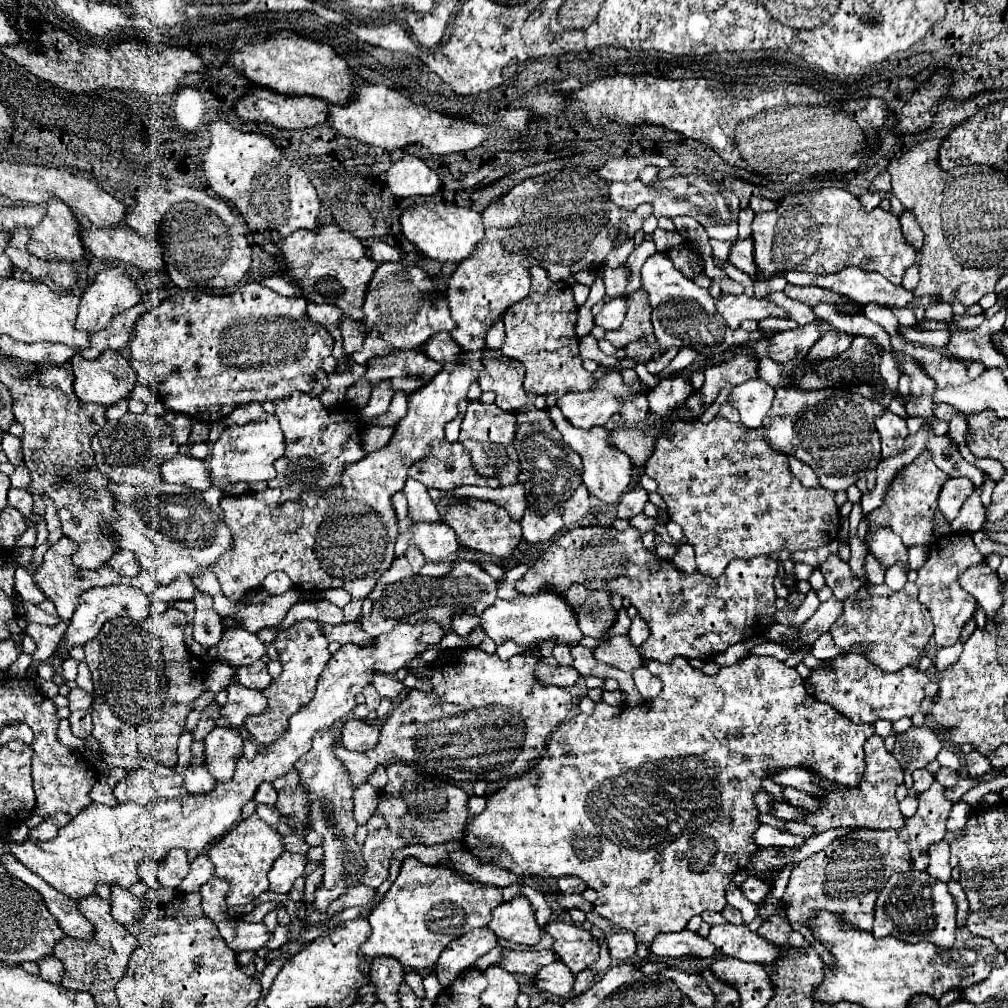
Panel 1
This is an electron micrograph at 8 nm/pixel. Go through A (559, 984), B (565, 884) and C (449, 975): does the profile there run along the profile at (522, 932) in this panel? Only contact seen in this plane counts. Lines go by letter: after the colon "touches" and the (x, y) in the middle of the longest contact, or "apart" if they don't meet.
A: apart
B: apart
C: touches (493, 931)

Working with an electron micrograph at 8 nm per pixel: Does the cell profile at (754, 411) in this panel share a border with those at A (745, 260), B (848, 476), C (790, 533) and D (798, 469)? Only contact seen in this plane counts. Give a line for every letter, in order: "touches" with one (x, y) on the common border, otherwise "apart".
A: apart
B: touches (769, 408)
C: touches (749, 427)
D: apart

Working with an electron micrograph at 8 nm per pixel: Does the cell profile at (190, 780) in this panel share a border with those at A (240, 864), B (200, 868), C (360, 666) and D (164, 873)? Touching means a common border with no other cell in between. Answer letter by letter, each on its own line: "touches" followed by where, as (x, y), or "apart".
A: apart
B: apart
C: touches (200, 793)
D: apart

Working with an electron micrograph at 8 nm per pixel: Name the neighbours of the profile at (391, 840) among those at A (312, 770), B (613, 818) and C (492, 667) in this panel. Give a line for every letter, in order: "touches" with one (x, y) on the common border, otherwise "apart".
A: touches (364, 863)
B: touches (464, 829)
C: touches (401, 762)

